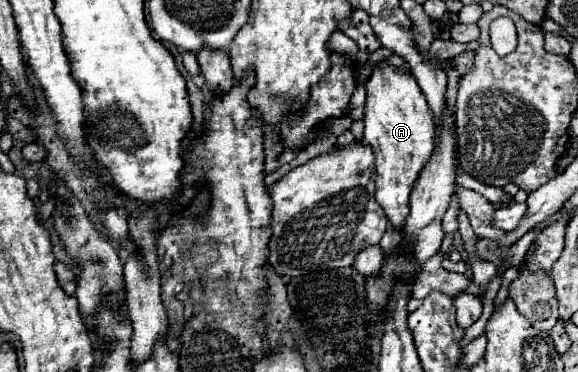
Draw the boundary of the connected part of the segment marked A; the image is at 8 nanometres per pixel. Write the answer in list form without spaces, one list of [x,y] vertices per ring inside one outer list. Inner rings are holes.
[[[381,63],[373,69],[365,89],[367,103],[363,117],[363,143],[367,143],[375,155],[375,197],[385,211],[387,221],[395,231],[399,231],[409,213],[409,193],[435,149],[435,125],[431,121],[423,91],[413,75]]]

